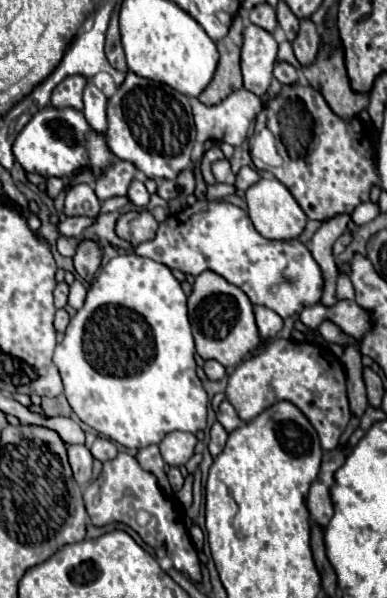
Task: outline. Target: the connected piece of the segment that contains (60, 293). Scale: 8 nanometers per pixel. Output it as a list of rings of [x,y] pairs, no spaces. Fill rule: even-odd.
[[[58,283],[58,287],[54,289],[54,305],[56,305],[56,309],[64,309],[66,307],[66,299],[68,299],[68,285],[66,283]]]

